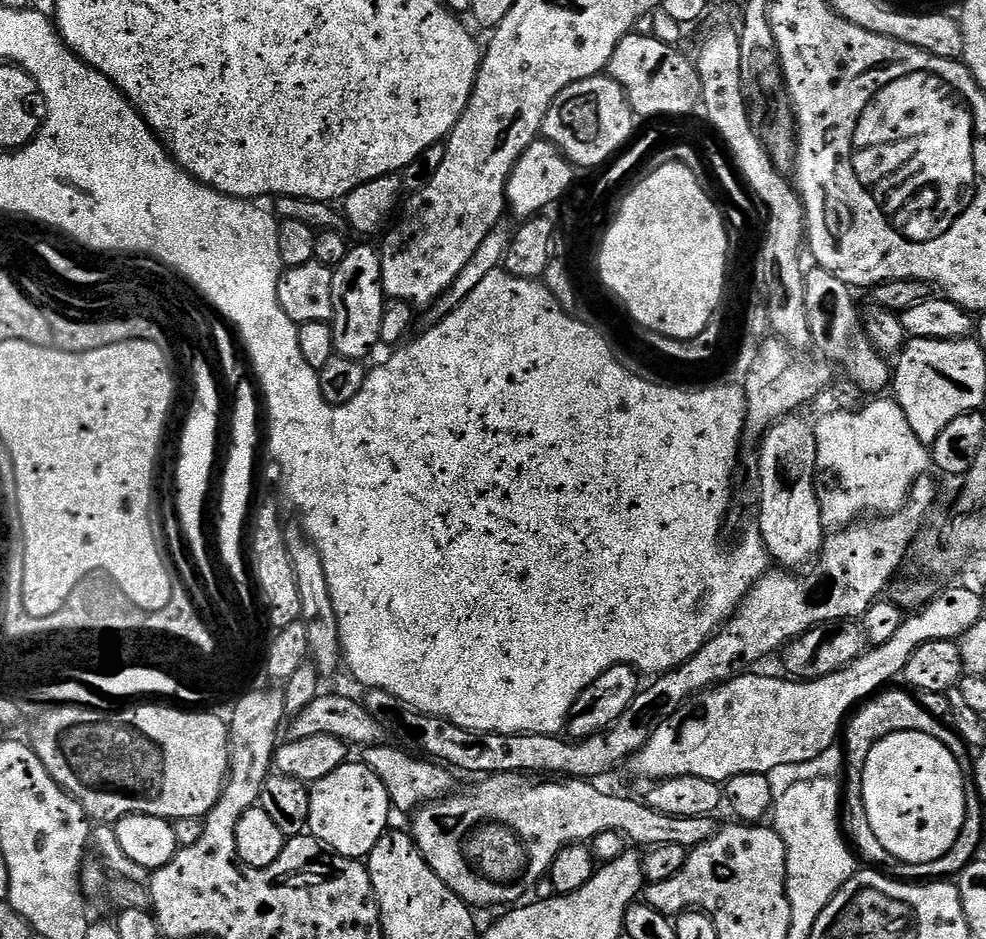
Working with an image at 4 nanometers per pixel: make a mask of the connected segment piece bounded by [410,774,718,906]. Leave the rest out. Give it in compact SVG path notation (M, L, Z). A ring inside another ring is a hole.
M513 774L511 776L490 776L481 779L480 784L473 786L469 792L457 791L455 794L449 794L443 800L434 800L430 804L424 805L411 817L412 828L410 827L410 835L416 841L418 850L424 856L424 861L430 866L430 870L434 870L434 874L438 874L438 878L442 878L442 882L446 882L446 886L451 892L456 892L469 906L477 906L476 904L508 904L504 906L512 906L517 902L523 901L524 896L536 883L547 877L548 870L551 868L554 858L568 844L577 842L590 842L598 834L602 834L606 830L614 830L615 832L624 833L629 841L632 840L636 844L644 844L643 846L655 846L658 844L669 844L670 846L682 846L686 849L694 849L702 842L709 840L713 832L717 831L718 824L712 816L699 816L698 818L682 818L681 816L671 816L670 814L662 814L658 810L654 810L643 799L631 800L628 796L611 796L608 792L599 792L595 787L595 783L587 780L577 780L575 778L552 778L549 784L535 784L535 779L529 778L524 774Z

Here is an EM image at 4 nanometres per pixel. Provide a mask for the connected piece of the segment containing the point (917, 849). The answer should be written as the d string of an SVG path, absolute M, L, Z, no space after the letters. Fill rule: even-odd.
M911 730L891 732L873 743L864 763L862 798L863 819L867 820L870 830L874 830L874 838L878 838L884 849L903 864L929 864L942 858L942 854L954 846L966 818L963 770L954 754L945 744L938 742L938 738Z

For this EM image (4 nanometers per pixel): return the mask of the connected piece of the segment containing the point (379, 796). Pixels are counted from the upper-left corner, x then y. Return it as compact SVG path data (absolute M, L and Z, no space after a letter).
M349 762L311 785L307 831L336 855L363 861L374 850L378 838L389 831L388 815L393 812L386 786L382 786L378 774L363 762Z

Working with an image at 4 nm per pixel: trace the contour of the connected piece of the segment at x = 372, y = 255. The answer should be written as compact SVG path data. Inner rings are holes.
M353 243L346 258L333 271L334 310L330 321L334 330L336 355L363 361L380 344L386 290L382 286L380 253L368 244Z

